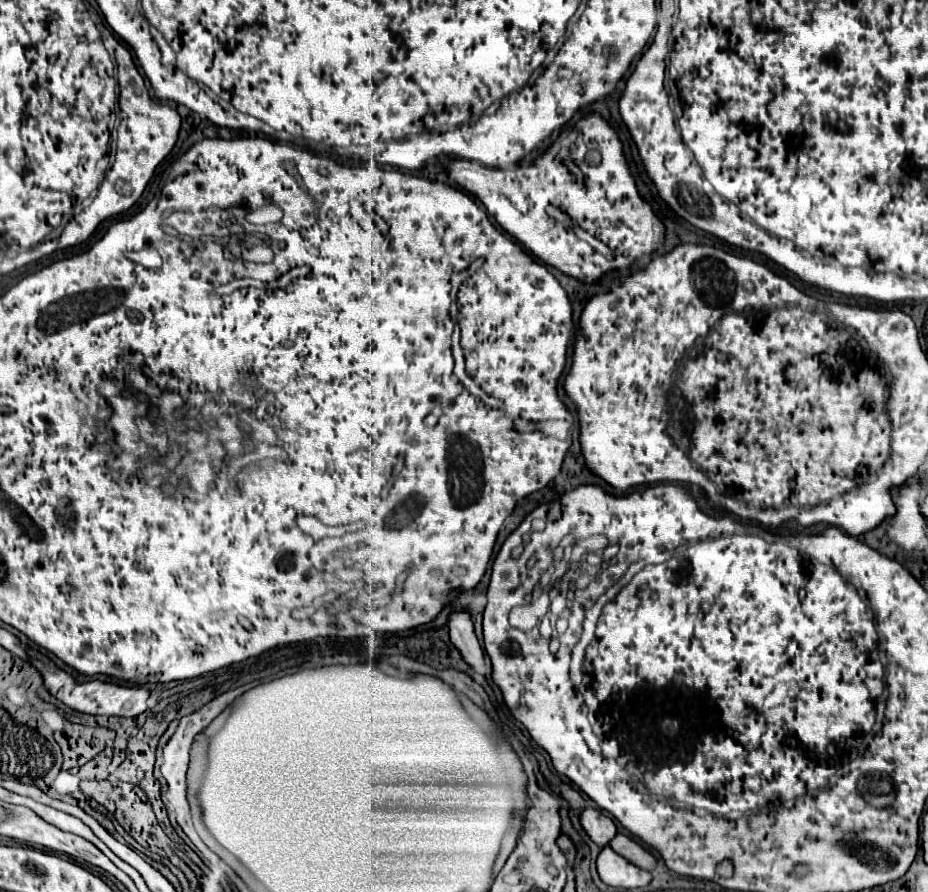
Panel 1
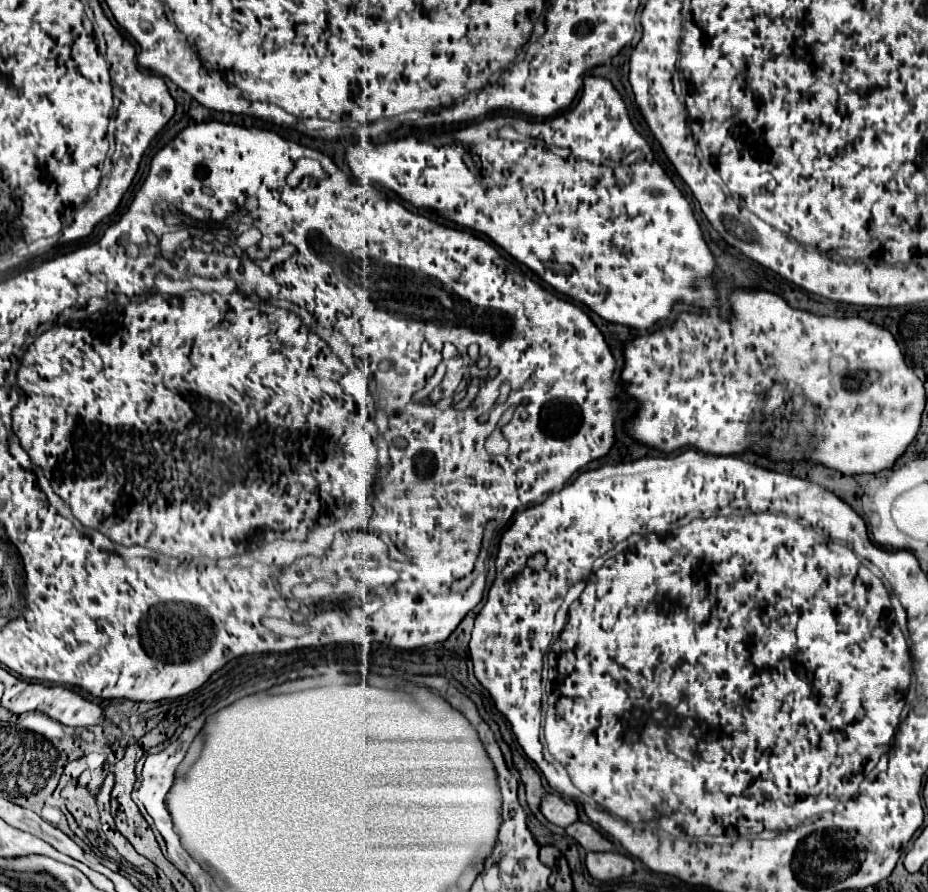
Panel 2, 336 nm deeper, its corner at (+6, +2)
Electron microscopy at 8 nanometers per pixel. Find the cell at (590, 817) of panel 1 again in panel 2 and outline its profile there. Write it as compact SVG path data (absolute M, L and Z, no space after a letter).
M545 794L541 800L541 814L555 826L569 826L577 822L577 806L571 798L563 798L559 794Z

